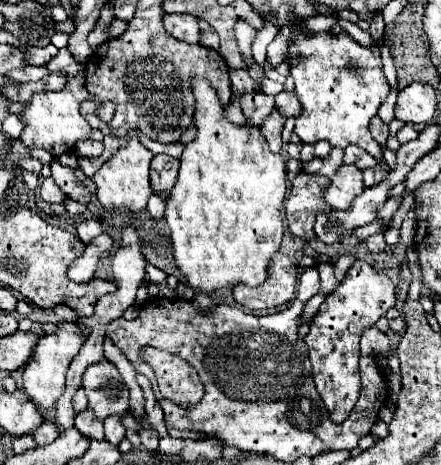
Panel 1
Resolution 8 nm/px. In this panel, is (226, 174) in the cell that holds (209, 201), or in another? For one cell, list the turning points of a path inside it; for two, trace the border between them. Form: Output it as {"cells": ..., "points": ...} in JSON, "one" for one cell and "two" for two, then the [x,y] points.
{"cells":"one","points":[[209,181]]}

